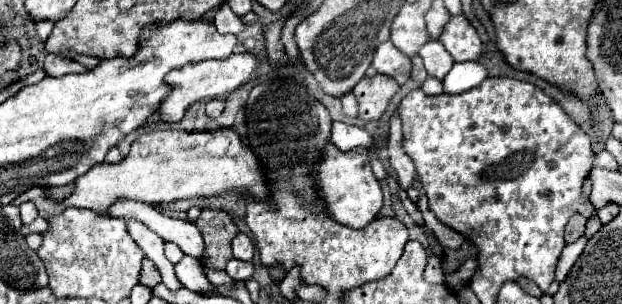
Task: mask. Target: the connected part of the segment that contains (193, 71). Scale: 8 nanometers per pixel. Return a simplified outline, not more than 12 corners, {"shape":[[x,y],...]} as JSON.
{"shape":[[251,52],[173,70],[167,122],[201,98],[223,98],[257,76]]}

